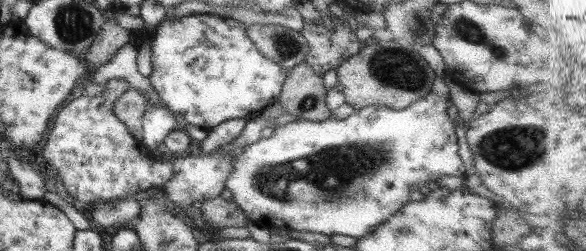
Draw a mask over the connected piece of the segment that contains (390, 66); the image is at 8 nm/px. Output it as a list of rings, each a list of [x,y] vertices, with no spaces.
[[[378,41],[362,43],[356,54],[350,55],[335,68],[337,86],[344,102],[354,109],[384,105],[392,109],[405,109],[414,100],[430,94],[434,72],[418,52],[402,44]]]

